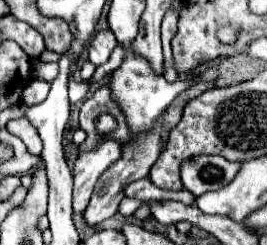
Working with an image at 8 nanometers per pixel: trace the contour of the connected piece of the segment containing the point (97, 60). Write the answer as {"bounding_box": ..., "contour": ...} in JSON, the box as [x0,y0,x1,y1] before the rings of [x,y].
{"bounding_box":[89,29,117,65],"contour":[[[111,29],[99,31],[89,43],[89,61],[95,65],[103,65],[109,59],[115,45],[117,45],[117,41],[115,41],[115,35]]]}

